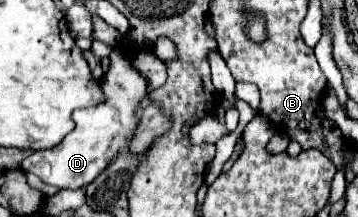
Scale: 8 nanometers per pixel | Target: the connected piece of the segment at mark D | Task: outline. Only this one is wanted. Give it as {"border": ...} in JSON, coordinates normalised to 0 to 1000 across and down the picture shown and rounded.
{"border":[[[321,221],[310,240],[310,313],[304,332],[282,359],[288,378],[288,424],[293,424],[293,470],[277,488],[254,498],[226,498],[204,516],[209,553],[209,599],[176,636],[170,664],[159,664],[142,691],[120,700],[92,700],[81,728],[59,747],[59,783],[92,793],[109,811],[126,848],[142,848],[165,876],[209,876],[254,848],[265,811],[277,811],[310,737],[360,673],[366,627],[383,590],[388,516],[394,516],[394,461],[405,452],[411,415],[411,369],[366,304],[366,276],[349,258],[338,221]]]}

